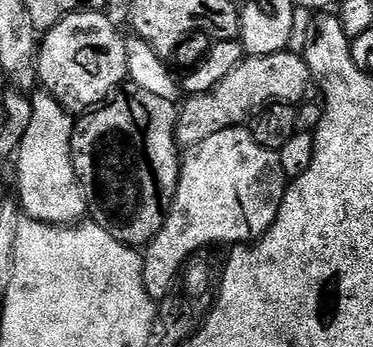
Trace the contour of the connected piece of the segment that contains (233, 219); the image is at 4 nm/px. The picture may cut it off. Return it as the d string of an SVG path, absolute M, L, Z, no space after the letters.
M247 127L218 130L218 134L210 134L210 138L187 149L180 161L180 180L176 183L176 193L167 205L164 225L143 253L144 289L149 297L159 302L169 295L177 283L180 269L199 253L196 252L199 248L208 248L211 244L244 246L259 240L276 221L285 191L286 177L279 151L263 148Z

